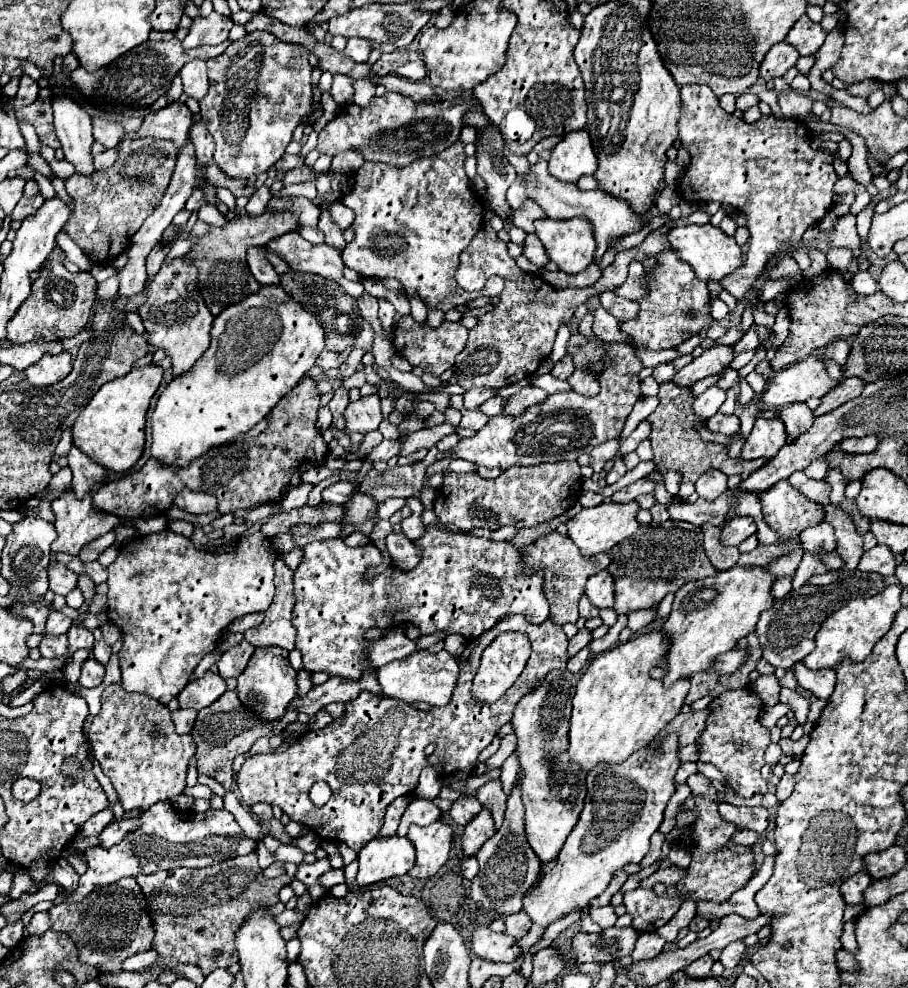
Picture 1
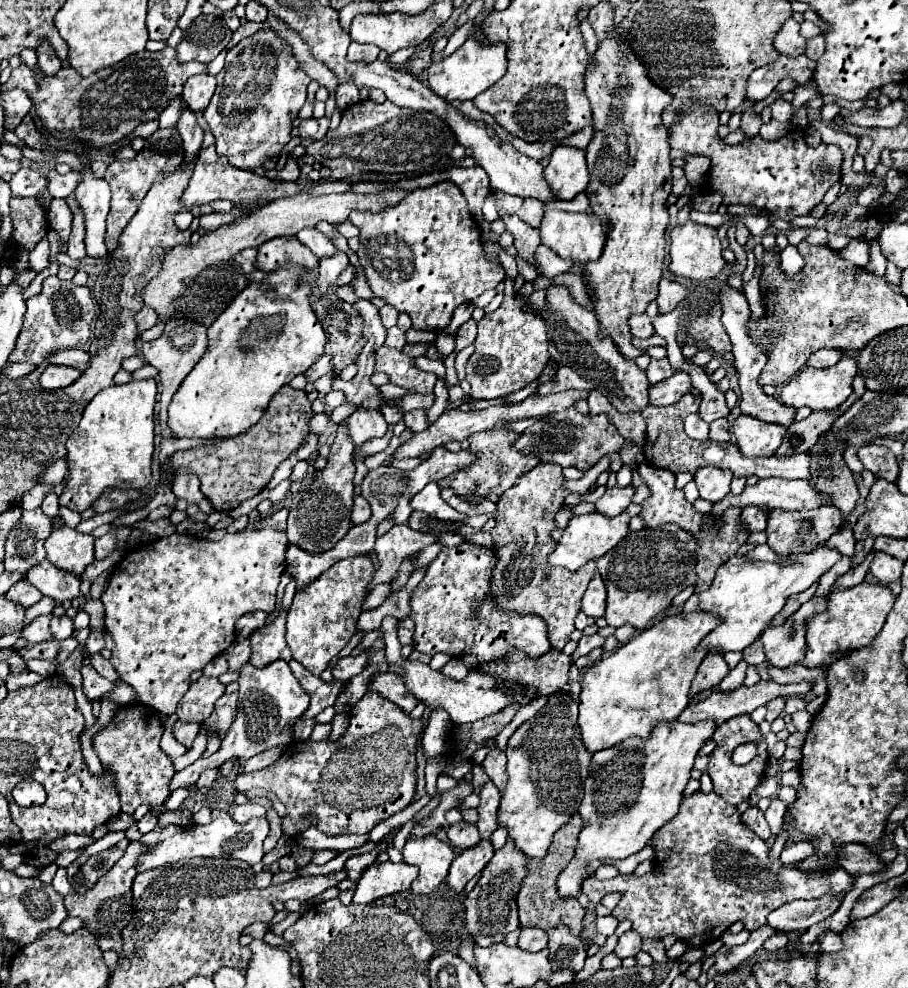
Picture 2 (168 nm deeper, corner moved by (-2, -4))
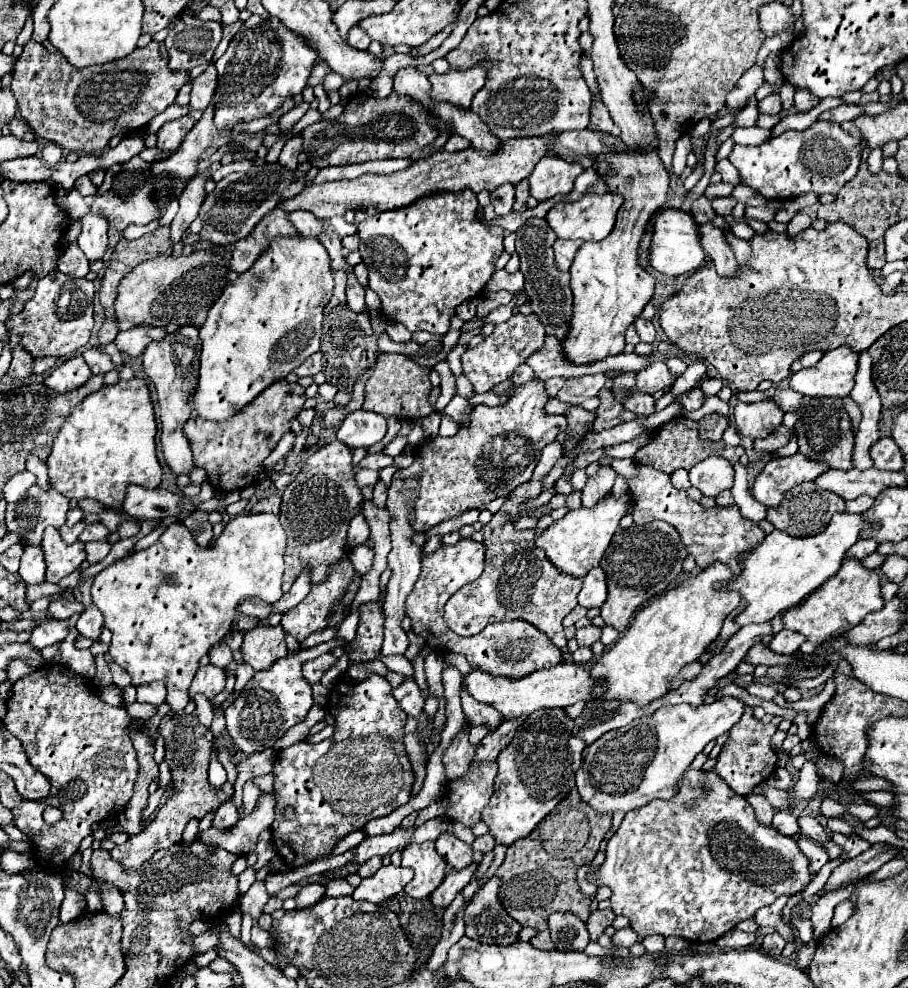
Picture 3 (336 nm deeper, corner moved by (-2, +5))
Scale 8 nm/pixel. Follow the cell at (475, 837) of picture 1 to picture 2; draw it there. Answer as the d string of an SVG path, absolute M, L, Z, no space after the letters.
M481 841L477 847L471 847L463 853L459 853L449 869L447 875L447 887L453 893L461 893L467 885L469 879L473 879L479 871L483 871L483 867L489 863L489 859L493 857L493 845L489 841Z

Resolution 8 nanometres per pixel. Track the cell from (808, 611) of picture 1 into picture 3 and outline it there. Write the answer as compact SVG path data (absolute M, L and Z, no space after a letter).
M781 630L779 634L773 636L769 648L777 654L795 654L799 650L799 646L803 644L803 634L793 632L793 630Z

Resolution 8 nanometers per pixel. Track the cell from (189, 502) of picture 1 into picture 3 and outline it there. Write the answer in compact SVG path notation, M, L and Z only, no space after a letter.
M179 326L173 334L167 334L159 342L151 342L147 350L143 352L143 368L145 374L153 380L159 396L159 408L161 408L161 448L165 462L169 468L179 474L191 474L193 470L193 458L187 438L183 436L183 424L189 420L191 408L187 404L191 390L197 386L199 376L199 354L201 354L201 340L199 340L199 328L197 326Z

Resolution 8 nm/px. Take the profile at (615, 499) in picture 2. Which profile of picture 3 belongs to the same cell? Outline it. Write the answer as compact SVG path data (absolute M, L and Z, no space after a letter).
M601 466L601 470L597 472L597 476L587 478L585 488L581 490L581 494L583 494L583 506L591 508L601 498L605 498L611 492L611 488L613 488L615 478L617 478L617 472L611 466Z

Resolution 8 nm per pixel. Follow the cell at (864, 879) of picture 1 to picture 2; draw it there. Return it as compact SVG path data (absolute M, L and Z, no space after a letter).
M695 791L693 795L685 797L681 803L679 815L671 823L667 823L663 829L659 829L653 839L651 847L655 853L655 869L645 873L643 877L637 875L617 875L607 881L599 879L585 879L583 881L583 893L599 905L601 897L607 893L621 893L621 901L611 911L611 915L619 921L629 919L633 923L633 929L641 937L657 937L663 939L665 935L675 935L679 941L691 945L691 947L705 947L707 943L717 941L735 921L741 921L745 929L755 931L757 927L767 923L767 915L775 911L777 907L791 903L795 899L817 899L819 895L825 895L831 891L833 895L847 893L853 887L853 877L843 869L831 869L831 871L803 871L799 863L785 865L779 859L769 859L769 847L763 839L759 839L743 821L741 813L735 805L727 803L717 793L703 793Z

